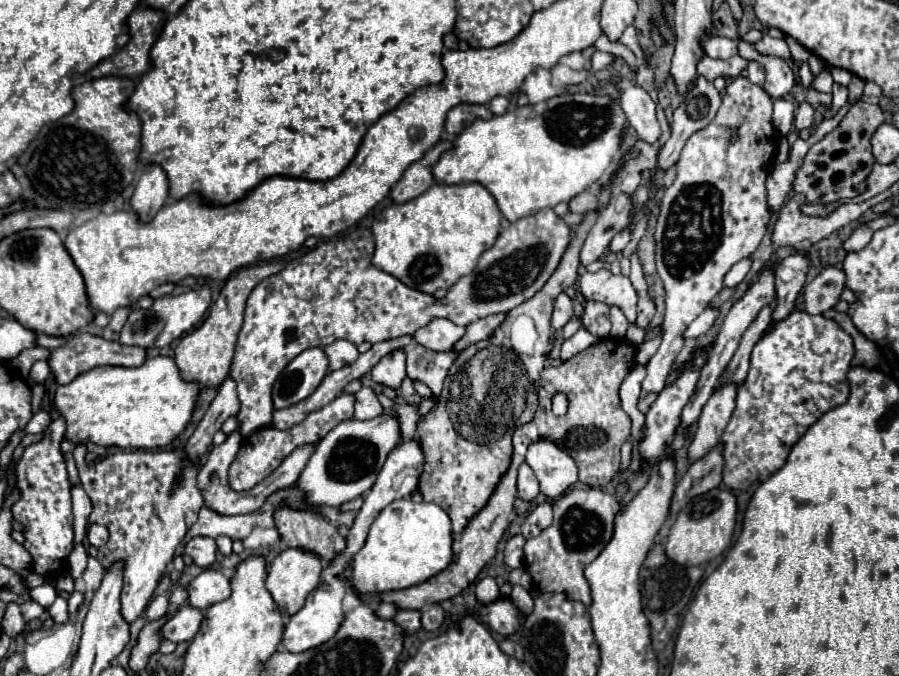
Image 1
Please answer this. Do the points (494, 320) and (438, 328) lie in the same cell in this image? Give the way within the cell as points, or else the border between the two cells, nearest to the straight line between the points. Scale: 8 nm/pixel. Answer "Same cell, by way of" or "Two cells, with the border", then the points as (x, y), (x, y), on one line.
Two cells, with the border (452, 350), (452, 348), (466, 335), (467, 328)

